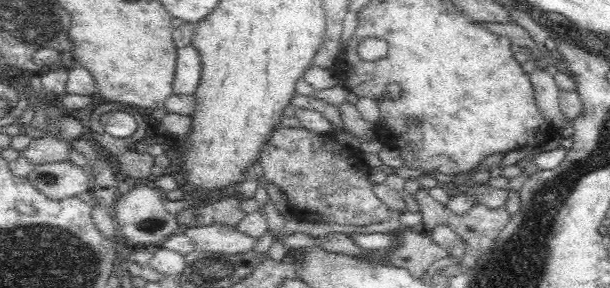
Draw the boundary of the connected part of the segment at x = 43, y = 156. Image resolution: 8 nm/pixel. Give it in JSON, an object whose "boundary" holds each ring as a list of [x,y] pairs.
{"boundary":[[[45,134],[44,137],[33,139],[21,155],[35,165],[42,165],[69,160],[71,150],[69,142],[63,142],[51,134]]]}

